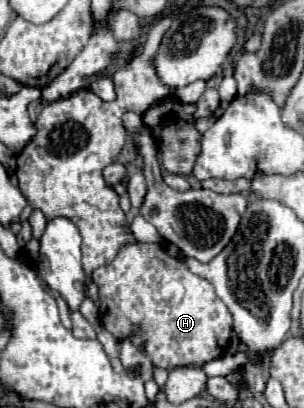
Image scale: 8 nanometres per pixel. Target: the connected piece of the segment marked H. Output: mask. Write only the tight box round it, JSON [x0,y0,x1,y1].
[92,243,232,371]

